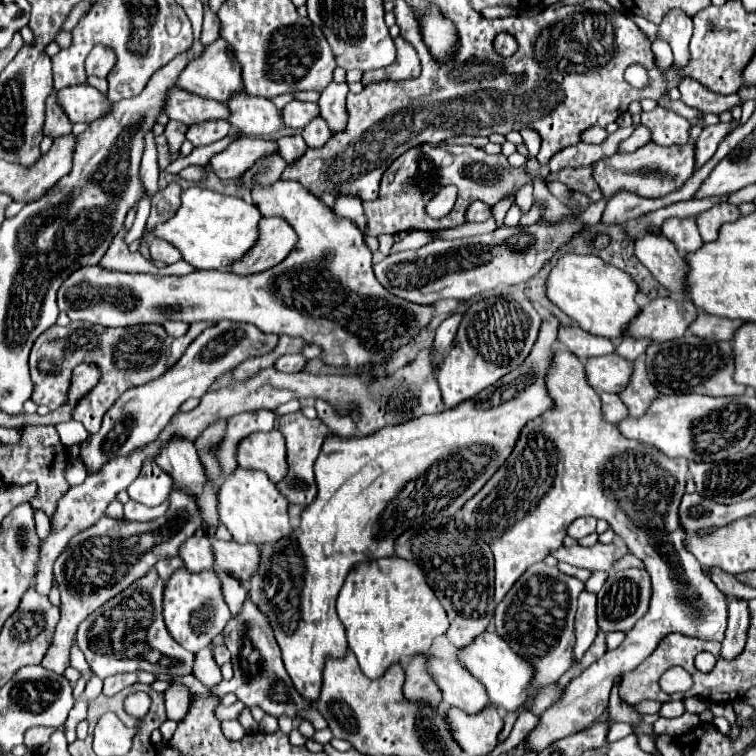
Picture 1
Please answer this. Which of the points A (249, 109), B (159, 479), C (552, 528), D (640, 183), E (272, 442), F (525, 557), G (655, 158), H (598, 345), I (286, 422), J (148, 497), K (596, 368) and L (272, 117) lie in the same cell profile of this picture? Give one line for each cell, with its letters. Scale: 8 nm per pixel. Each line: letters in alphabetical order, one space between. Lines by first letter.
A L
B J
C F
D G
E
H
I
K

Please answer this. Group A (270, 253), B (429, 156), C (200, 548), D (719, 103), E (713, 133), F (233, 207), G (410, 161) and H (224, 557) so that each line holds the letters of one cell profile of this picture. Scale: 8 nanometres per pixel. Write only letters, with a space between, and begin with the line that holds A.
A
B G
C
D
E
F
H

